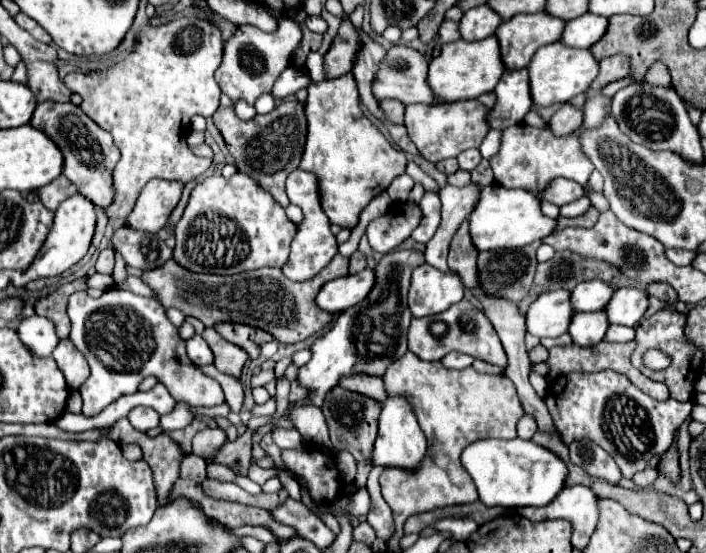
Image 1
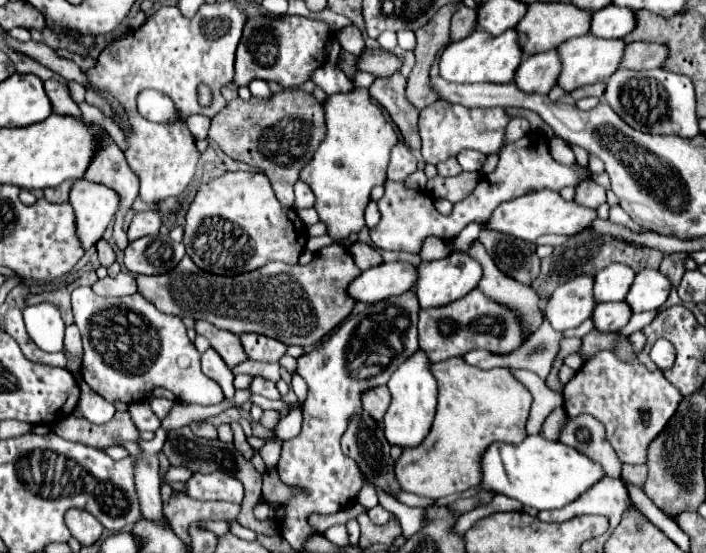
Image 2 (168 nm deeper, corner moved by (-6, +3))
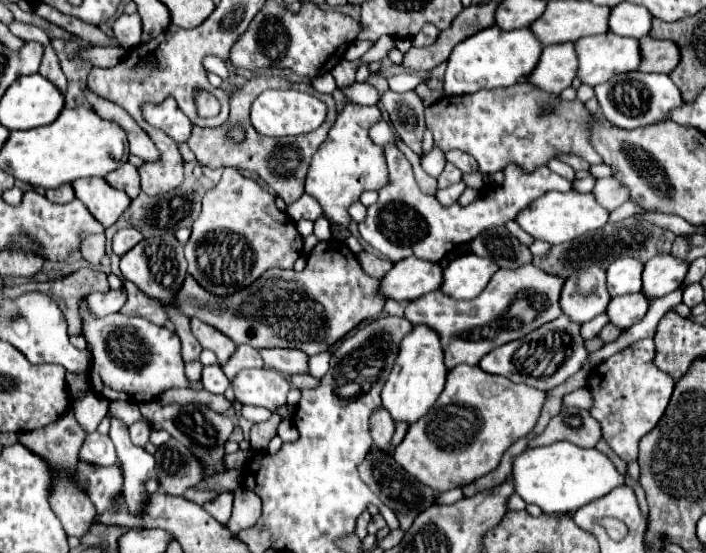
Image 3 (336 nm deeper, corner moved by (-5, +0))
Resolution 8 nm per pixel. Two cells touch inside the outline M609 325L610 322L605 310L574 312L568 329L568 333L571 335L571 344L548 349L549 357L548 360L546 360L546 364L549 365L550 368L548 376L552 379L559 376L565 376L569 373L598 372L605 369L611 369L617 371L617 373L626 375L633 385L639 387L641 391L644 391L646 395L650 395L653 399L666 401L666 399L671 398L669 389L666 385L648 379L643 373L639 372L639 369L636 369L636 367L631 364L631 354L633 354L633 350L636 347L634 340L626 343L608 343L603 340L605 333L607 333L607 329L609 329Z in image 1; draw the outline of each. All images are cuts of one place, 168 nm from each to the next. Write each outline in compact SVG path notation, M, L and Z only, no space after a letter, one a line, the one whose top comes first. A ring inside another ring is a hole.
M605 310L593 312L574 312L568 333L572 343L583 347L592 347L604 341L605 333L609 329L609 319Z
M634 340L626 343L608 343L607 341L600 341L598 345L592 345L592 347L583 347L582 345L577 345L577 343L572 342L571 344L564 346L552 347L552 349L548 349L549 357L548 360L546 360L546 364L549 365L550 368L548 376L552 379L559 376L565 376L569 373L598 372L605 369L611 369L613 371L617 371L617 373L626 375L633 385L639 387L641 391L644 391L646 395L650 395L653 399L666 401L666 399L671 398L669 389L666 385L661 384L661 382L648 379L645 375L643 375L643 373L639 372L639 369L636 369L636 367L631 364L630 358L635 347L636 344Z

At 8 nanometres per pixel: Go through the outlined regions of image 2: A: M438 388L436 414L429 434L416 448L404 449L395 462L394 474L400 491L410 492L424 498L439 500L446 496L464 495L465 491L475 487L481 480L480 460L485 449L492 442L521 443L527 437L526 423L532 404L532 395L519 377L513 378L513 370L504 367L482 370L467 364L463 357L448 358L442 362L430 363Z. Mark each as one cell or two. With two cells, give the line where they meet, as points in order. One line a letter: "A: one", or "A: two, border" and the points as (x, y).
A: one

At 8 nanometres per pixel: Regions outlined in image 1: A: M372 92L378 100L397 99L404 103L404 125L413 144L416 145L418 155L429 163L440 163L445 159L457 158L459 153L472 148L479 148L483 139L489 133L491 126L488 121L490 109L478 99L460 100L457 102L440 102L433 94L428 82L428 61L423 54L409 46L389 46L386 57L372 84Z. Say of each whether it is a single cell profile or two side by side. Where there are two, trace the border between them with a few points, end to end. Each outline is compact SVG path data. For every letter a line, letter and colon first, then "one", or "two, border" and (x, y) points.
A: two, border (440, 103), (409, 103), (405, 107)

